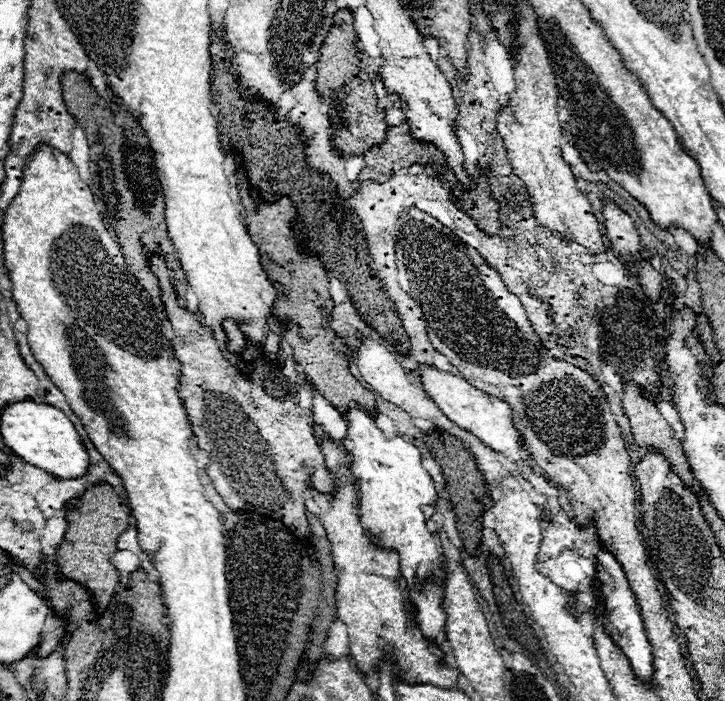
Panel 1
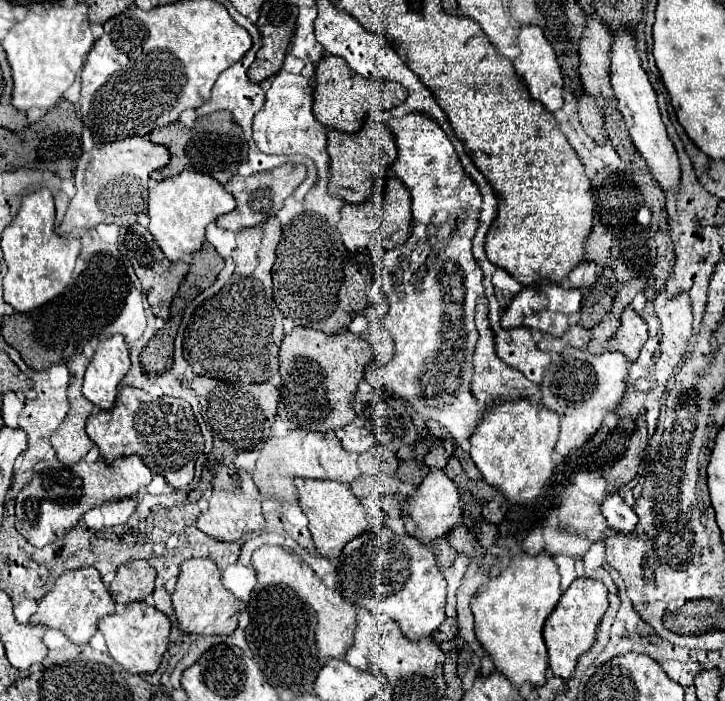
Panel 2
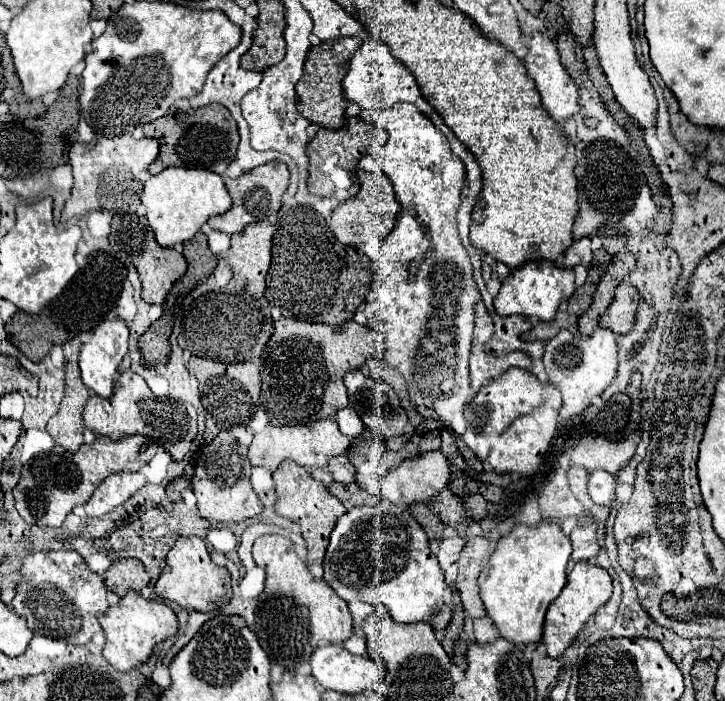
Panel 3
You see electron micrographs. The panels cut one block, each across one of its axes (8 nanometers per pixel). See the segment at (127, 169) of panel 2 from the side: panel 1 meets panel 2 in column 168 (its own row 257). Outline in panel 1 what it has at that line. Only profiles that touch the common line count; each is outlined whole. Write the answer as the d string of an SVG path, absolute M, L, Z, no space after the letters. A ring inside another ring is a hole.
M154 256L152 270L160 280L162 302L174 330L172 346L176 358L182 362L178 390L198 446L208 456L206 472L214 488L224 498L228 508L258 510L264 516L282 520L300 538L310 536L302 494L308 486L316 488L318 492L332 494L334 480L324 464L318 440L312 434L312 392L302 384L302 376L294 366L290 348L280 350L280 358L284 360L282 370L260 370L268 368L268 364L264 360L256 360L254 376L240 376L222 356L210 326L198 324L194 314L180 308L174 287L168 280L168 268L164 260Z

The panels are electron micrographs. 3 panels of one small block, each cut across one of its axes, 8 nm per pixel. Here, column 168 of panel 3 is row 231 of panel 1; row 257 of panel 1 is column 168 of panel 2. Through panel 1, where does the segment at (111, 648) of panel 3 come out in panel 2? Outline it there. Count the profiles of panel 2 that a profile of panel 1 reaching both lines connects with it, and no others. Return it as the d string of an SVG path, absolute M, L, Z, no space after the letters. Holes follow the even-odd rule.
M144 600L126 604L124 614L112 614L104 616L98 622L98 630L106 638L106 646L110 650L110 656L130 674L152 674L156 672L166 646L168 646L168 632L170 632L170 620L164 612L160 612L154 606L148 606Z

